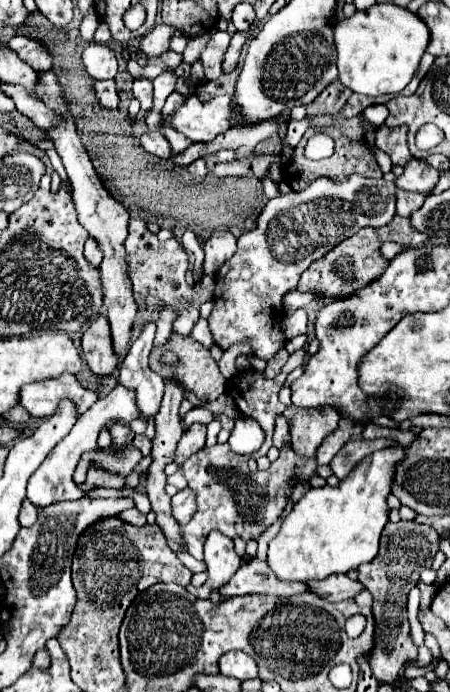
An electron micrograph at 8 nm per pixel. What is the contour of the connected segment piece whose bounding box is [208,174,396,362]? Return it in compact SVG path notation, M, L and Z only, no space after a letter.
M352 174L348 178L318 178L314 180L306 190L302 192L288 192L284 196L272 198L262 214L256 220L256 228L250 232L244 232L238 238L238 250L236 254L224 262L224 266L218 270L216 276L216 288L214 288L214 310L208 318L210 332L214 336L214 342L228 350L232 344L246 342L252 346L252 354L262 360L272 360L278 350L286 344L286 334L280 326L284 316L284 304L282 298L286 292L294 290L298 286L300 274L316 260L320 260L328 250L332 250L336 244L340 244L344 238L350 238L364 226L386 226L396 214L396 186L392 182L386 182L384 178L364 178L360 174Z

